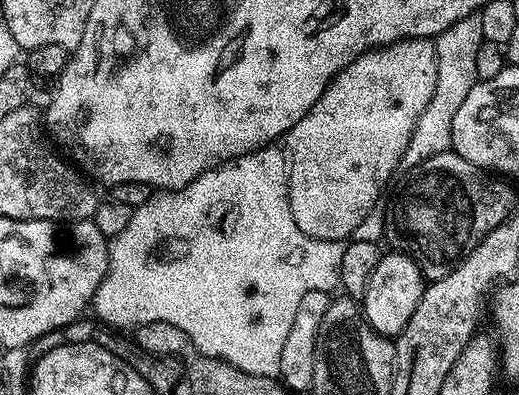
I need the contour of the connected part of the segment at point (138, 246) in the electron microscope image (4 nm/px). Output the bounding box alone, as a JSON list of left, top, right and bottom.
[91,35,479,376]

